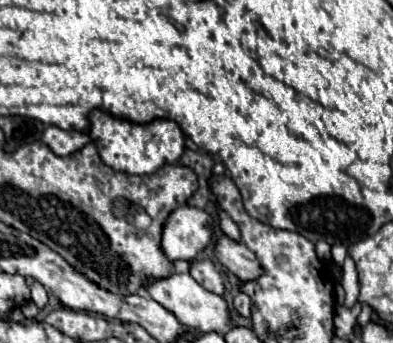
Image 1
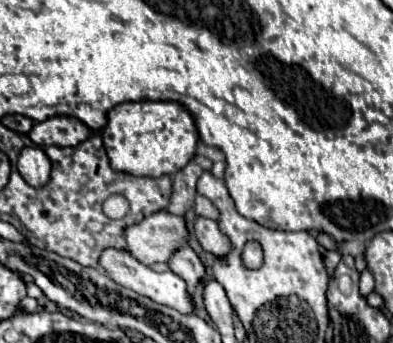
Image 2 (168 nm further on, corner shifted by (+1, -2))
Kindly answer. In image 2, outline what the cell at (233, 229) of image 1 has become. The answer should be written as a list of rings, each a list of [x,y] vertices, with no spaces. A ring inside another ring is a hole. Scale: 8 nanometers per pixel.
[[[197,195],[195,197],[195,213],[197,215],[203,215],[203,217],[211,217],[211,219],[217,219],[217,209],[213,207],[213,203],[203,197],[203,195]]]

